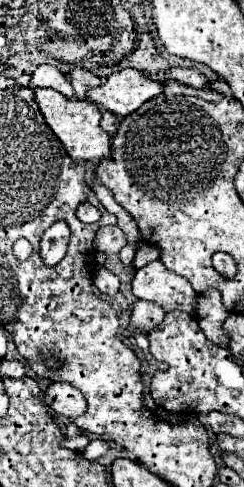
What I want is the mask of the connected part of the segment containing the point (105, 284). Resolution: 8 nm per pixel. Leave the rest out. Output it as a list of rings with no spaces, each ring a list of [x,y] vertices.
[[[99,265],[97,273],[95,273],[95,285],[103,295],[115,295],[117,289],[119,289],[119,283],[121,283],[119,275],[115,275],[113,271]]]

